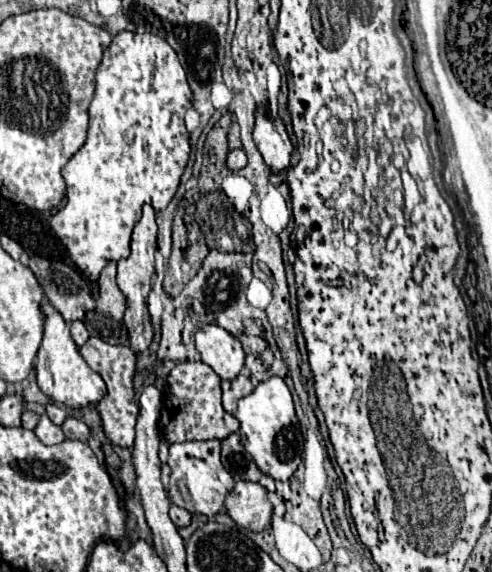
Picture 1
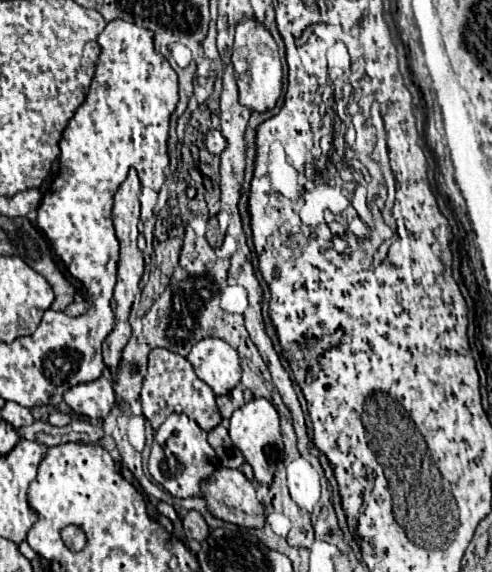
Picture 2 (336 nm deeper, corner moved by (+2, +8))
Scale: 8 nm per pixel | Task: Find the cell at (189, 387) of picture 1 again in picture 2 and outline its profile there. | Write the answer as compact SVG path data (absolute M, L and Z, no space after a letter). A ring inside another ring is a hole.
M154 348L148 356L148 374L144 378L140 402L142 412L154 430L158 430L160 424L174 412L186 414L206 432L210 432L222 422L216 406L216 394L212 392L212 388L196 376L194 366L184 356L178 356L166 348Z

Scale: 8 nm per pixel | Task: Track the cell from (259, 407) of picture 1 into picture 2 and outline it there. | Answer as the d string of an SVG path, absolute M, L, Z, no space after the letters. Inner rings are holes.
M252 398L244 406L240 406L230 418L230 438L244 454L246 462L254 470L254 478L260 484L270 484L274 478L274 470L278 460L282 458L282 434L280 434L280 416L274 404L268 398Z

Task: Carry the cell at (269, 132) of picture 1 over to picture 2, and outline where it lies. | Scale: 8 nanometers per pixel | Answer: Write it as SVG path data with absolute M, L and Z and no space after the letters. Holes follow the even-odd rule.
M248 20L236 26L232 64L236 70L236 82L240 90L240 104L252 112L268 112L276 106L282 94L282 64L278 46L270 32L256 20Z

